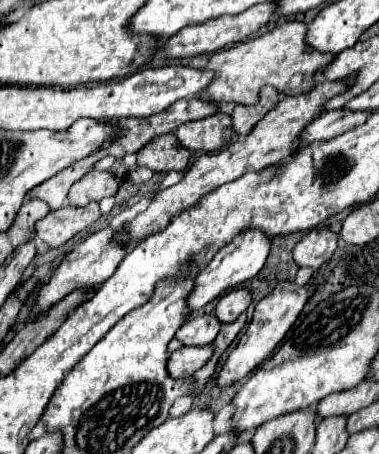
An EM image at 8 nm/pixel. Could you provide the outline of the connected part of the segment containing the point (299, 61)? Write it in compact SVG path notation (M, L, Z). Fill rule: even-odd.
M289 21L277 25L275 29L263 33L261 37L237 43L225 51L217 51L211 55L209 63L203 69L215 71L215 79L211 87L207 87L207 99L215 99L215 103L233 101L241 105L257 103L259 89L265 85L275 87L277 91L287 91L289 95L299 95L315 87L315 73L327 63L333 61L333 55L323 55L305 45L307 25L301 21Z

